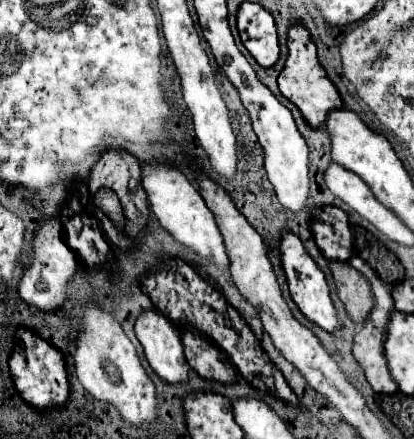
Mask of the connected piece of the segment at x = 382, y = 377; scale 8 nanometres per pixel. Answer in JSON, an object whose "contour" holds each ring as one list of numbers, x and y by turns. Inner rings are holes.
{"contour":[[353,255,353,257,351,257,349,265,351,265,351,267,355,267,357,271,361,271,361,273,367,277,367,281,371,283,371,289,373,289,375,301,377,301,377,305,375,305,375,309,371,311,371,315,369,315,369,319,367,319,367,323,365,323,363,331,361,331,359,335,355,335,353,355,355,355,357,363,363,367,363,371,365,371,365,377,367,377,367,381,369,381,369,385,371,385,377,393,395,393,395,391,397,391,397,383,393,381,393,377,391,377,391,373,389,373,387,359,385,359,385,353,383,353,383,341,385,341,385,335,387,335,389,317,391,317,393,309,395,309,395,303,393,303,391,291,389,291,389,287,387,287,387,285,385,285,385,283,383,283,377,275,375,275,375,271,373,271,371,267,367,267,367,263,365,263,363,259,359,259,357,255]]}

